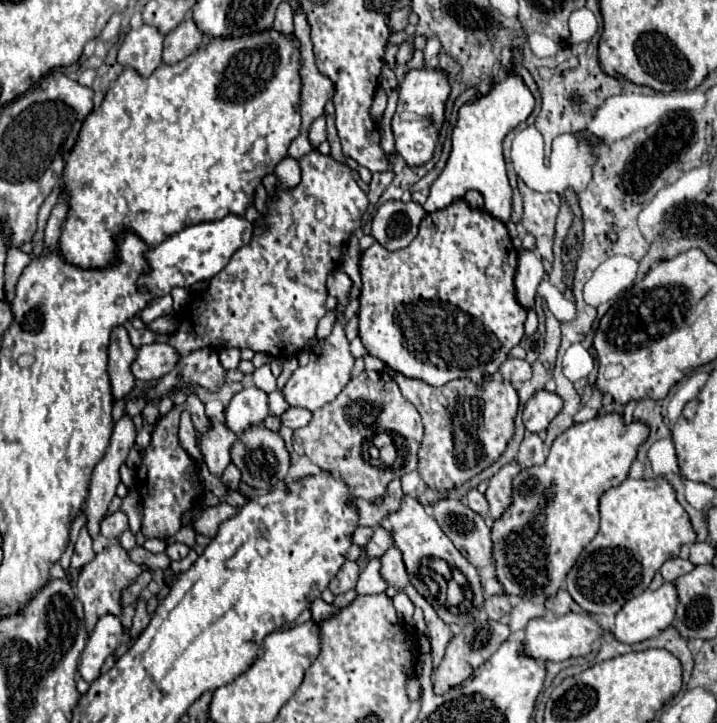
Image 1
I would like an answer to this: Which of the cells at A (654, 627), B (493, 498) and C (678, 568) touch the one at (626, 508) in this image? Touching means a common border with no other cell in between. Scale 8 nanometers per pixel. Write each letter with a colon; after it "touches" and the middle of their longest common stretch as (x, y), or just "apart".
A: touches (629, 599)
B: apart
C: touches (667, 560)

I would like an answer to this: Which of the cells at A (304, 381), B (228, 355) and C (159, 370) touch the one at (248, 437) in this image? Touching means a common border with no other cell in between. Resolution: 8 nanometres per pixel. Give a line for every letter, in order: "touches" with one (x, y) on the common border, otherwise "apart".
A: apart
B: apart
C: apart

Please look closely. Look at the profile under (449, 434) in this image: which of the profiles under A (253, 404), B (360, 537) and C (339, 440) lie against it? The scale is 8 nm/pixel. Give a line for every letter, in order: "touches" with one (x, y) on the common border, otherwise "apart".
A: apart
B: apart
C: touches (419, 415)

